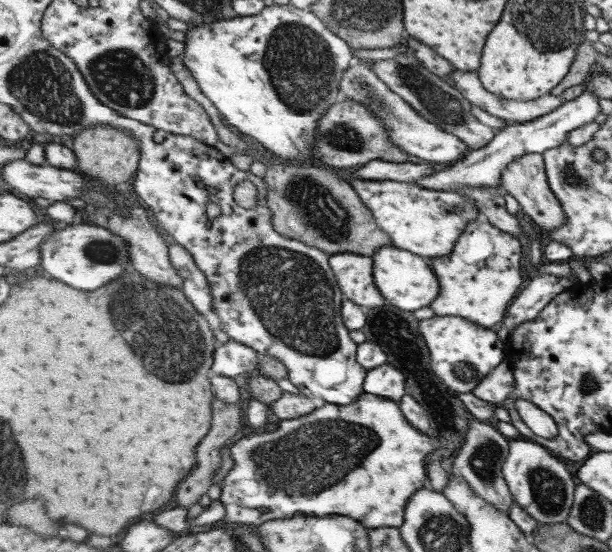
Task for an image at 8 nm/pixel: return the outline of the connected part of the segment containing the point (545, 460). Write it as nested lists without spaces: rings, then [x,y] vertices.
[[[511,440],[510,454],[504,463],[505,479],[514,502],[524,507],[541,524],[558,524],[567,521],[576,497],[575,479],[567,463],[554,455],[543,444],[528,440]]]

